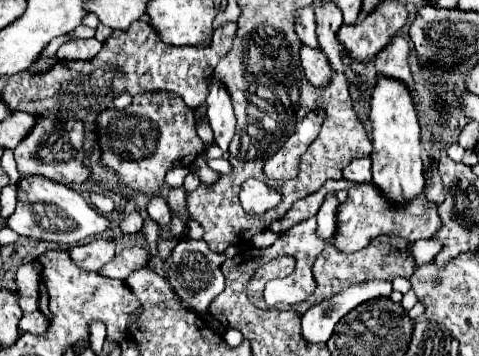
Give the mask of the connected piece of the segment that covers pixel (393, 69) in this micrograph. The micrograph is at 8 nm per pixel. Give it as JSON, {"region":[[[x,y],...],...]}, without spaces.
{"region":[[[393,36],[391,44],[385,46],[377,58],[375,58],[375,70],[379,76],[385,78],[395,78],[399,82],[403,82],[407,86],[407,90],[413,96],[413,102],[417,106],[417,94],[415,94],[415,82],[407,64],[407,52],[409,52],[409,44],[405,38],[401,36]]]}

